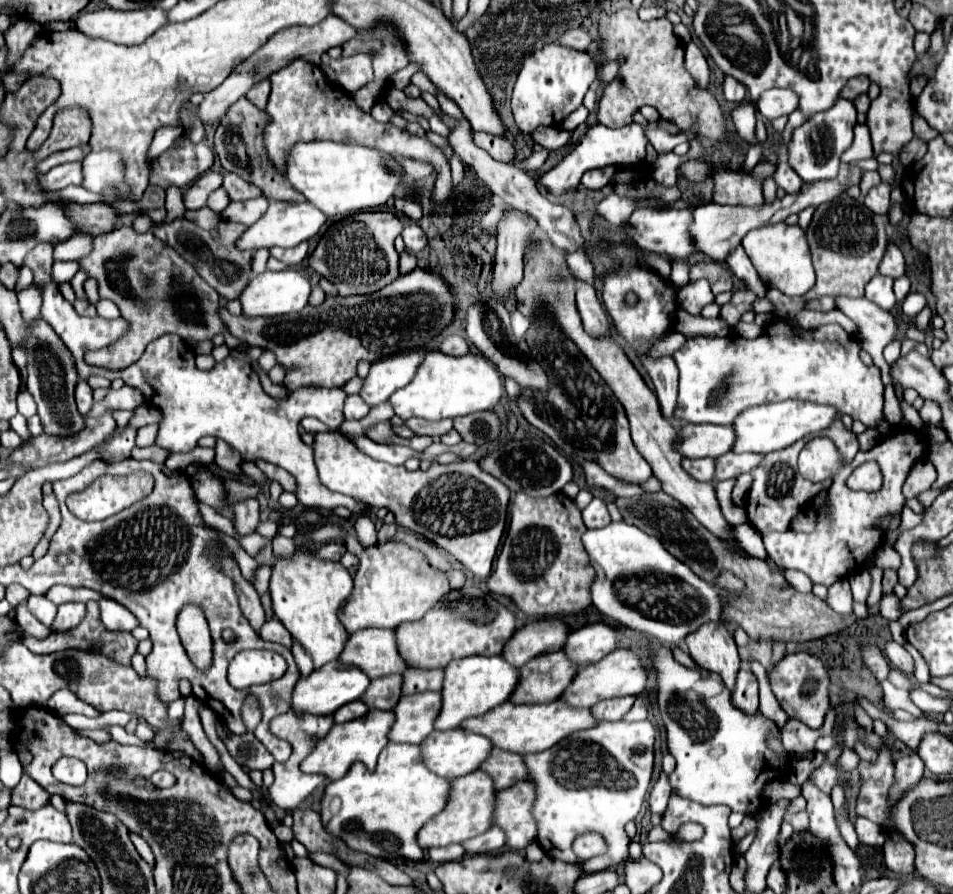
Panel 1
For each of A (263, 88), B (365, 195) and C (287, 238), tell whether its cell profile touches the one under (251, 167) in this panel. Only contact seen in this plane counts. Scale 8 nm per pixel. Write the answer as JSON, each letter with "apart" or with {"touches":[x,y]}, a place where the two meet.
{"A":{"touches":[253,104]},"B":{"touches":[293,187]},"C":{"touches":[287,201]}}

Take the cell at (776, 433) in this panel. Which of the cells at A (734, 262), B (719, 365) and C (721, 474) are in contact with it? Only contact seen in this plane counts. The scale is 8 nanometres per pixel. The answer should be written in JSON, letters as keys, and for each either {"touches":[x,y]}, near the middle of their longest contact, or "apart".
{"A":"apart","B":{"touches":[782,401]},"C":{"touches":[746,452]}}

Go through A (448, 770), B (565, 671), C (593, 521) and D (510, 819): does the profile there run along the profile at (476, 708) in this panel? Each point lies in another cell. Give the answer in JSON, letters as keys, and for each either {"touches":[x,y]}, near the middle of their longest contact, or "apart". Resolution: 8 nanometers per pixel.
{"A":{"touches":[446,729]},"B":{"touches":[516,685]},"C":"apart","D":"apart"}

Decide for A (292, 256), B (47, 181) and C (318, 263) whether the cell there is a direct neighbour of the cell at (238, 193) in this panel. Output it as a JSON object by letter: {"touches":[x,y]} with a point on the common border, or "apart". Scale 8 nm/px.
{"A":"apart","B":"apart","C":"apart"}

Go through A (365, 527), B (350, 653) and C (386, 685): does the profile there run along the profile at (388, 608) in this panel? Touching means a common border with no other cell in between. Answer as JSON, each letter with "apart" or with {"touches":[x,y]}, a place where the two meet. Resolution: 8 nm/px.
{"A":{"touches":[357,536]},"B":{"touches":[372,627]},"C":"apart"}

